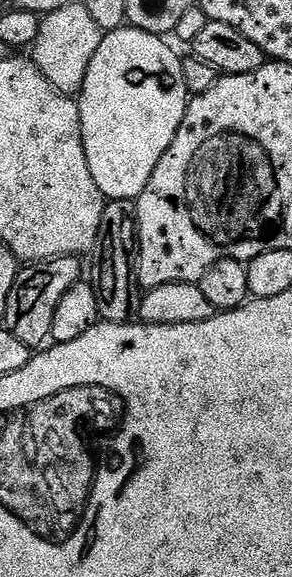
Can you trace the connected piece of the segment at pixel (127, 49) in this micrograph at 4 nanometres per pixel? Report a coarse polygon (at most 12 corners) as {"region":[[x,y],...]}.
{"region":[[102,36],[77,101],[109,201],[141,196],[189,106],[182,58]]}

